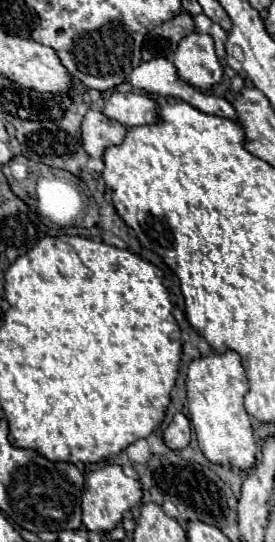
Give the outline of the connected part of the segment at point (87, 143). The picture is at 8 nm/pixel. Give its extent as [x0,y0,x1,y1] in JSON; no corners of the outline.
[80,109,126,159]

